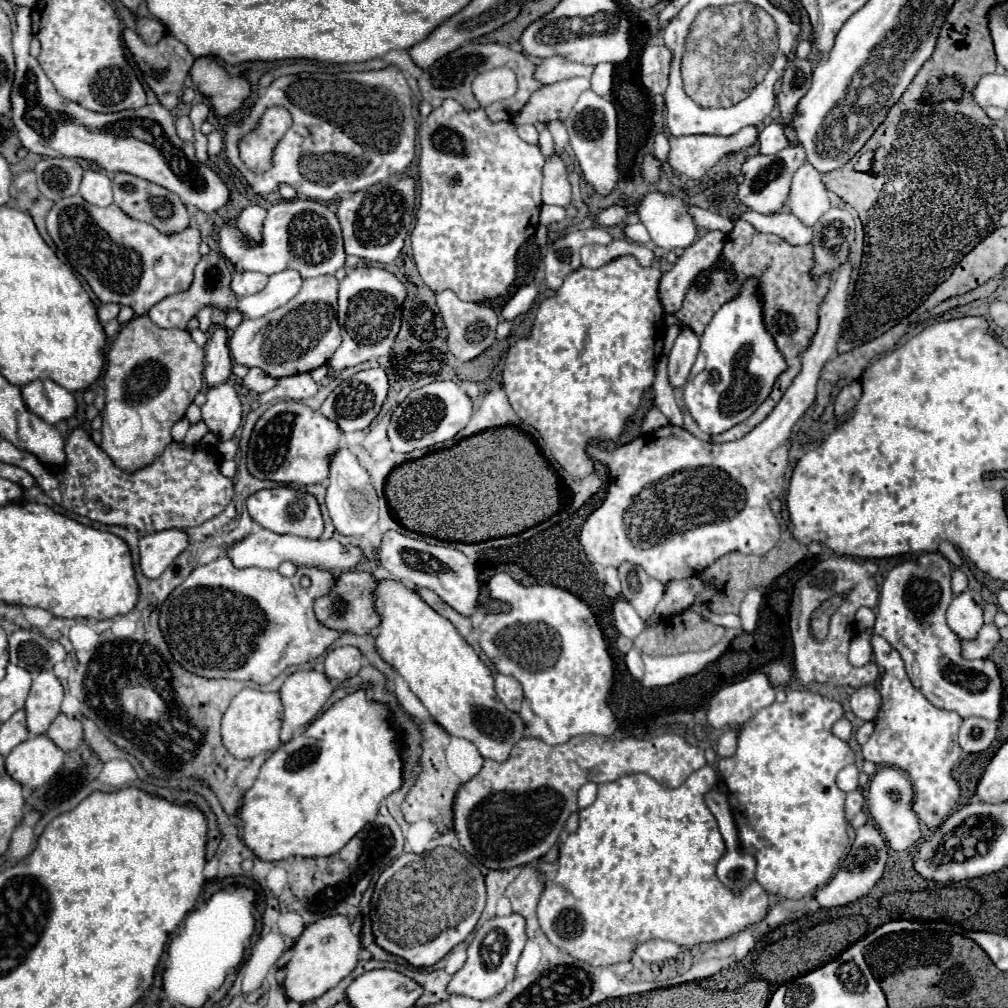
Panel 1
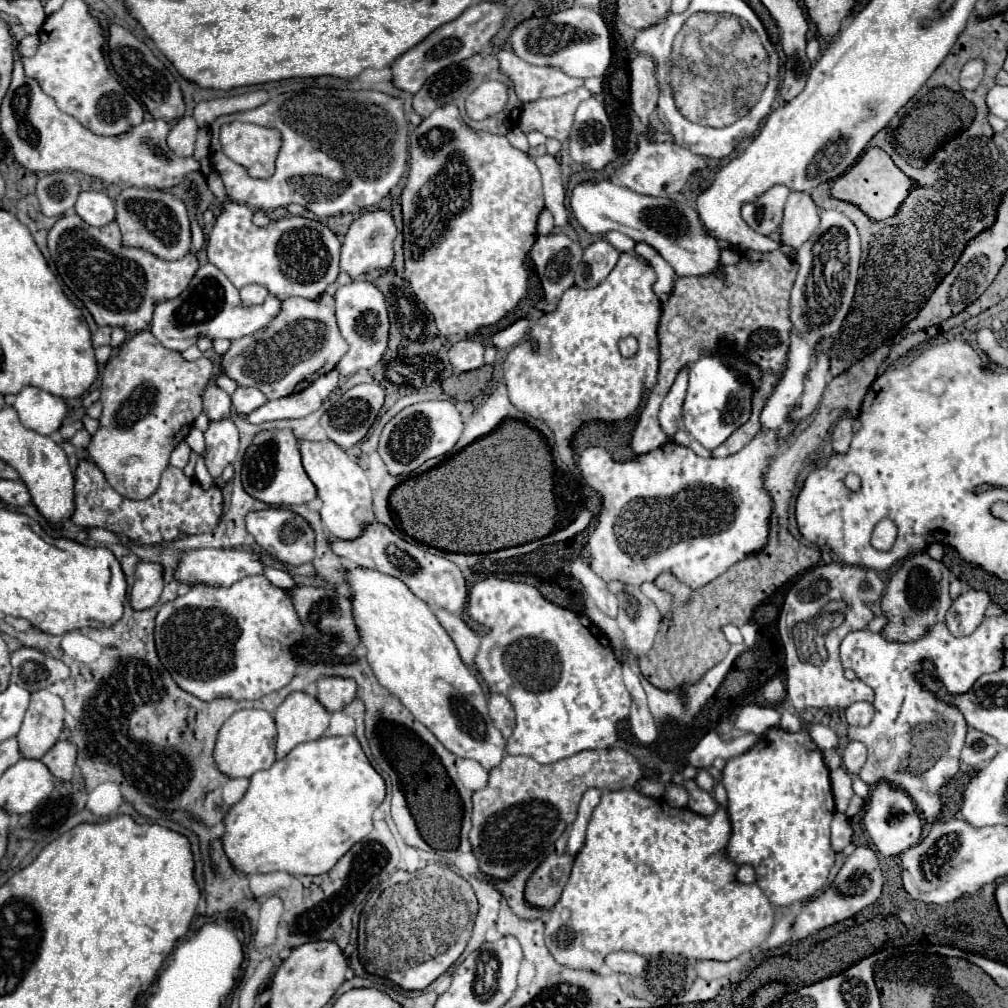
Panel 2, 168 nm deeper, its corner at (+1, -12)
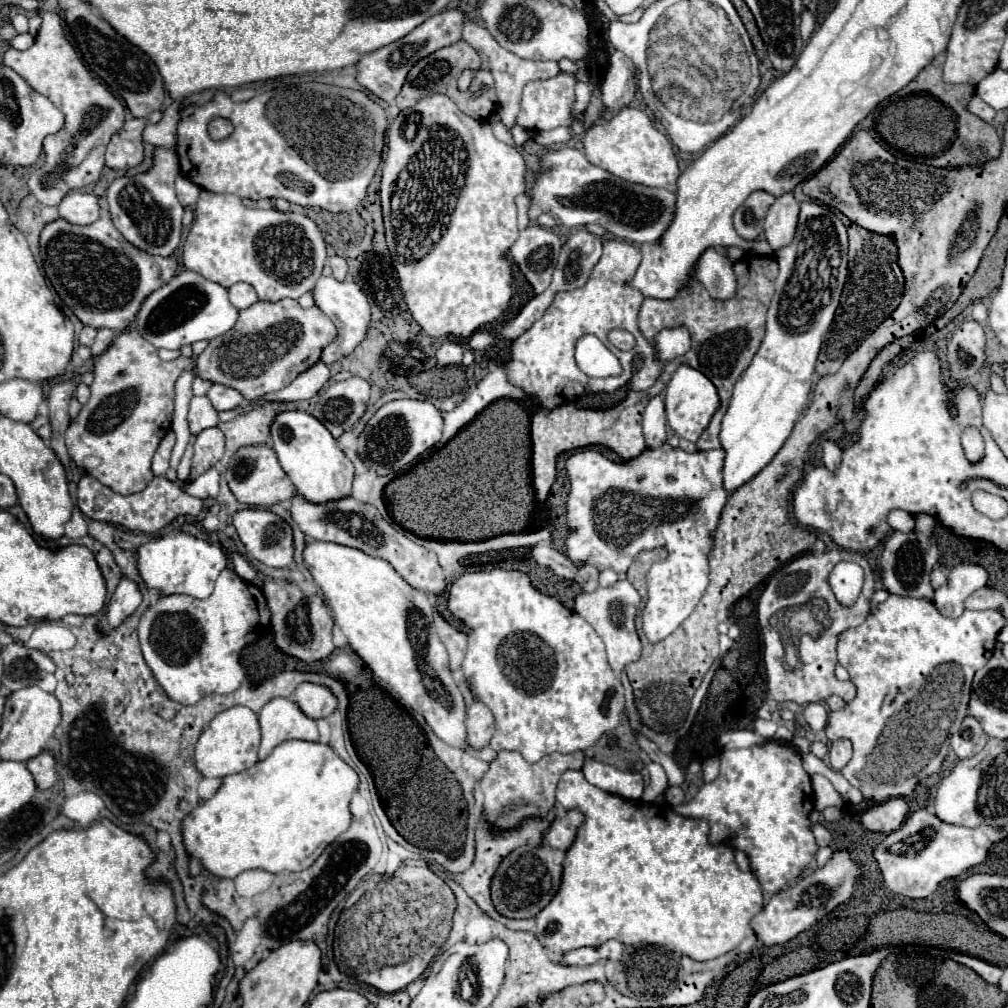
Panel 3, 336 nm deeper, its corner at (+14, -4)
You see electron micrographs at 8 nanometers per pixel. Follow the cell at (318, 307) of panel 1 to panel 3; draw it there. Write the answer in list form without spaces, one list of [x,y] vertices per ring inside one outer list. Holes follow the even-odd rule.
[[[280,299],[276,303],[258,301],[240,311],[234,329],[212,339],[196,357],[196,375],[212,383],[238,389],[248,401],[258,399],[290,385],[320,359],[324,347],[332,343],[334,337],[334,323],[316,305],[304,309],[296,299]]]

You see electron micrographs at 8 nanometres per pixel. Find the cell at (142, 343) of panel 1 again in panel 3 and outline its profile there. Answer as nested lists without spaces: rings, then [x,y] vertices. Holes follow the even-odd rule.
[[[136,329],[122,331],[112,345],[96,357],[94,363],[94,381],[90,385],[90,399],[82,405],[82,411],[72,419],[66,431],[66,447],[70,457],[78,467],[88,475],[98,479],[102,485],[110,487],[114,493],[132,495],[142,491],[154,477],[150,465],[162,437],[170,431],[172,413],[174,413],[174,385],[184,371],[194,369],[192,357],[178,357],[174,361],[162,361],[158,349],[150,345]]]

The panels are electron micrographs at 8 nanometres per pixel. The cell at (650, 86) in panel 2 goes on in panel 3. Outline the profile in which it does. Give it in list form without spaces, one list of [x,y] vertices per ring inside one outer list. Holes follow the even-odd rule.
[[[614,51],[606,77],[602,81],[602,101],[608,109],[620,111],[634,101],[636,95],[636,69],[630,57],[622,51]]]

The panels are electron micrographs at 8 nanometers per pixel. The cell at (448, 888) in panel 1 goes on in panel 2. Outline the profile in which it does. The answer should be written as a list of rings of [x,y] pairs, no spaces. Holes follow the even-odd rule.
[[[441,863],[421,871],[397,871],[383,881],[361,909],[357,951],[369,975],[391,979],[407,991],[421,991],[443,975],[463,953],[477,915],[471,885]]]

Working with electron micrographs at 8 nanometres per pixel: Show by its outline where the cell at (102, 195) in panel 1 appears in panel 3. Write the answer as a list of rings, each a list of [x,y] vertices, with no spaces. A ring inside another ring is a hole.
[[[70,191],[58,205],[60,217],[76,225],[90,225],[100,215],[98,197],[94,193],[84,191]]]

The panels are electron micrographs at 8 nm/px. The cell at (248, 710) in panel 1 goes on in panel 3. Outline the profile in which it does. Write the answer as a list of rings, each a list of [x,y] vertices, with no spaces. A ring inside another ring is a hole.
[[[236,705],[218,713],[210,721],[208,729],[200,735],[196,743],[194,763],[204,777],[226,777],[230,773],[238,773],[252,767],[258,761],[258,745],[260,725],[256,713],[244,705]]]

